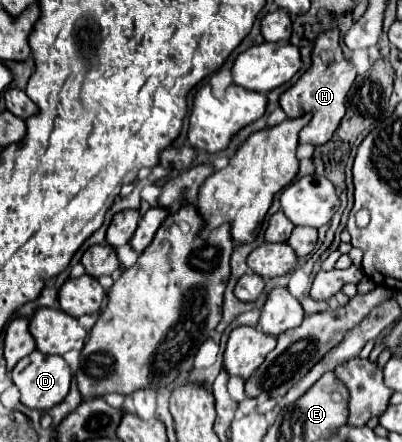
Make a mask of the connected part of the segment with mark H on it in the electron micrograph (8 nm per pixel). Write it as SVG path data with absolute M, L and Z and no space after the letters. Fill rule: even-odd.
M339 30L323 32L313 48L313 64L311 68L295 82L295 86L281 94L281 108L285 110L287 118L299 118L299 114L311 114L311 122L299 132L301 144L321 146L331 140L333 132L337 130L341 118L345 116L345 98L355 82L355 68L343 58L339 46Z

